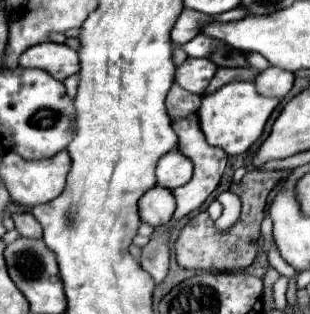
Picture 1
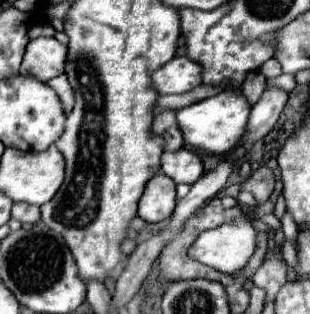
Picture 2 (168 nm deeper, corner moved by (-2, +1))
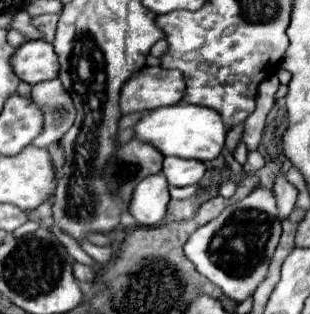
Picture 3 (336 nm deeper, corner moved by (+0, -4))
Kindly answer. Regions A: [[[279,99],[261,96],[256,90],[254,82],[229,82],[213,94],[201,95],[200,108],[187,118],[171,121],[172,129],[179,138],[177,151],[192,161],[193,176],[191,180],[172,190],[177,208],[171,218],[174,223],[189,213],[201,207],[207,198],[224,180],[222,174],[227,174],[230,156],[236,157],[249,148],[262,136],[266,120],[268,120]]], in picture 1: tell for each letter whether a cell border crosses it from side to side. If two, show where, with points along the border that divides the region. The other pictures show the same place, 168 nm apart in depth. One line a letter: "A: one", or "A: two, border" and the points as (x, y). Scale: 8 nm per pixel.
A: two, border (196, 113), (196, 121), (204, 139), (210, 145), (220, 147), (229, 156)

